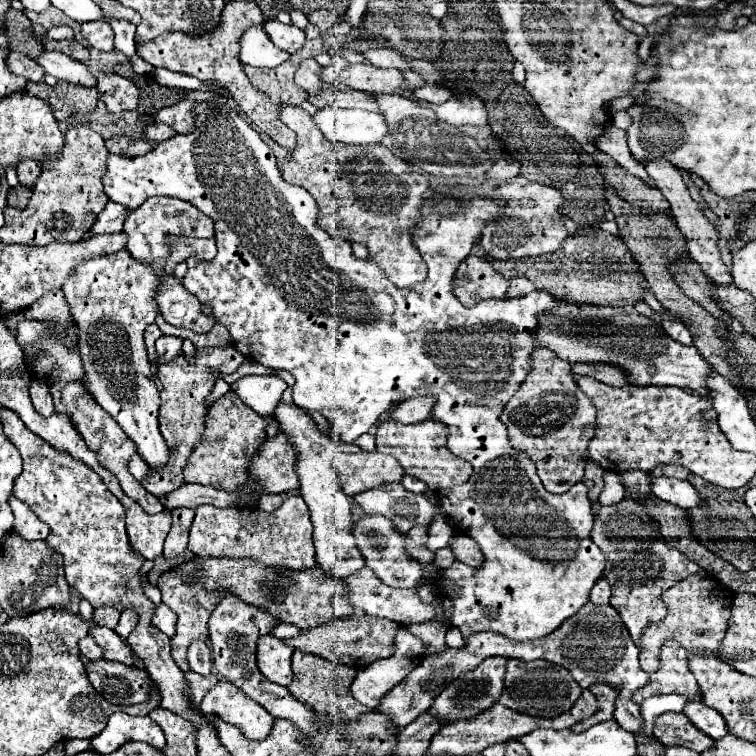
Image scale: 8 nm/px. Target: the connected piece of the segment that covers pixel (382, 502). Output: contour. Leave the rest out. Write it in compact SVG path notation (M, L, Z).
M384 483L380 487L354 495L354 503L366 515L388 517L400 533L414 525L430 525L434 521L434 505L422 497L406 491L400 483Z

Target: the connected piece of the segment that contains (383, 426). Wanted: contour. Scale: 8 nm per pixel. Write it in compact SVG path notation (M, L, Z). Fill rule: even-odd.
M428 419L414 425L402 425L398 421L380 423L376 431L376 449L380 453L392 455L398 459L398 463L404 467L404 471L420 481L424 481L430 491L438 491L444 487L454 487L460 483L466 483L472 475L472 465L460 457L454 457L446 451L446 439L448 429L444 423Z

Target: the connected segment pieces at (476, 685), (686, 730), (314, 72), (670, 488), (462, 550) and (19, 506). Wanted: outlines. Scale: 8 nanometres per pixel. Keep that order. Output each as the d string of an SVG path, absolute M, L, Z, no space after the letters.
M490 657L484 659L474 671L470 671L468 675L464 675L462 679L450 683L434 701L434 705L428 709L432 715L440 717L440 719L448 719L446 723L452 723L456 719L468 719L468 717L476 717L482 711L486 711L490 705L494 705L500 697L502 691L502 681L504 681L504 673L506 673L506 657Z
M664 713L664 715L658 715L652 733L654 733L654 737L662 745L688 747L688 749L694 749L696 753L708 751L714 745L714 741L708 735L700 733L688 721L688 717L684 717L684 713Z
M304 59L302 63L300 63L300 67L296 69L296 83L304 89L304 91L308 91L308 93L316 93L316 91L320 91L322 87L324 87L324 81L318 77L318 71L320 71L322 67L314 61L314 59Z
M650 477L650 483L652 483L652 495L676 507L694 509L702 503L696 489L688 481L680 481L674 477Z
M454 535L450 539L450 549L454 557L470 567L480 567L482 565L482 551L476 545L476 541L468 535Z
M10 497L10 507L14 511L14 531L26 539L26 541L44 541L50 531L48 531L48 525L42 523L22 501L18 501L16 497Z

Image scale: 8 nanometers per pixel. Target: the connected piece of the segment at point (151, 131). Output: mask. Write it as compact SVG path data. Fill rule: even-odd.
M150 123L150 125L144 127L144 137L150 143L160 143L160 141L166 141L174 135L176 135L176 131L172 131L172 127L168 127L164 123Z

